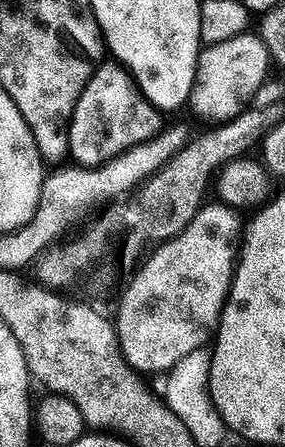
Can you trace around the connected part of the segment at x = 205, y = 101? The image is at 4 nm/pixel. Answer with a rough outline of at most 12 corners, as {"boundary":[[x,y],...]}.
{"boundary":[[244,33],[200,50],[189,100],[235,118],[267,75],[267,46]]}

